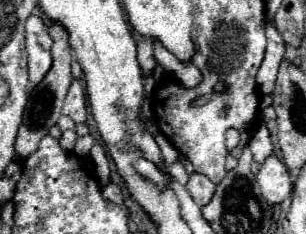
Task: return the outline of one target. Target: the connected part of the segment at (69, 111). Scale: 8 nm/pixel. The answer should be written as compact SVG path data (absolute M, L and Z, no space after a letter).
M72 81L70 91L64 99L64 107L62 113L68 115L74 123L84 123L86 121L86 97L84 97L84 89L80 85L80 81Z

